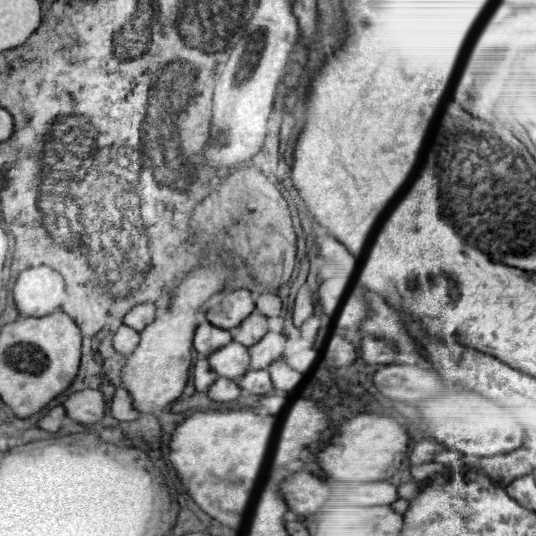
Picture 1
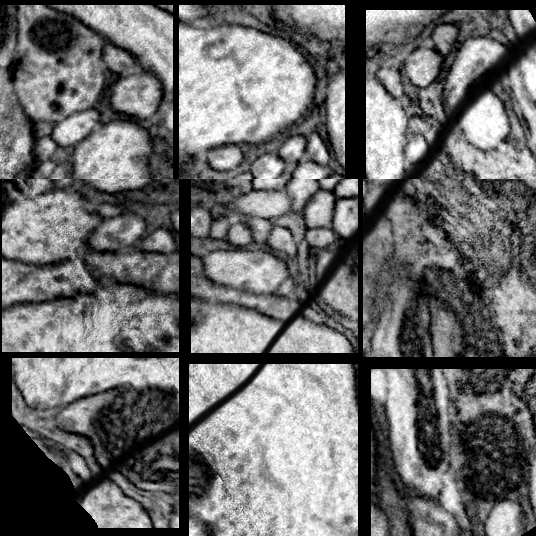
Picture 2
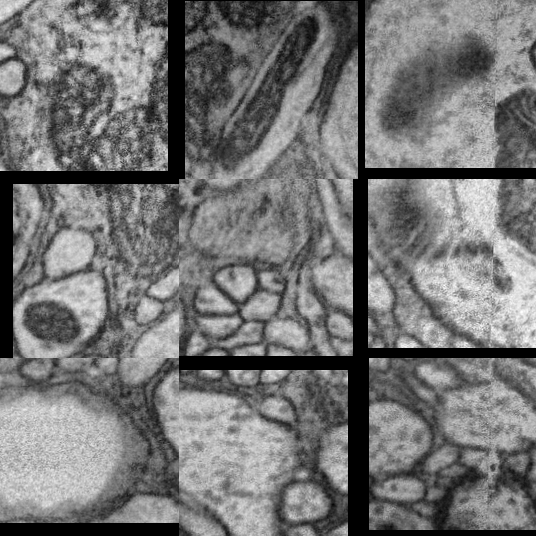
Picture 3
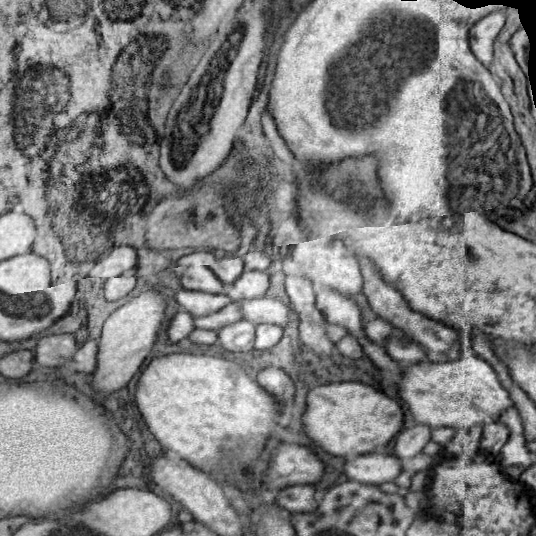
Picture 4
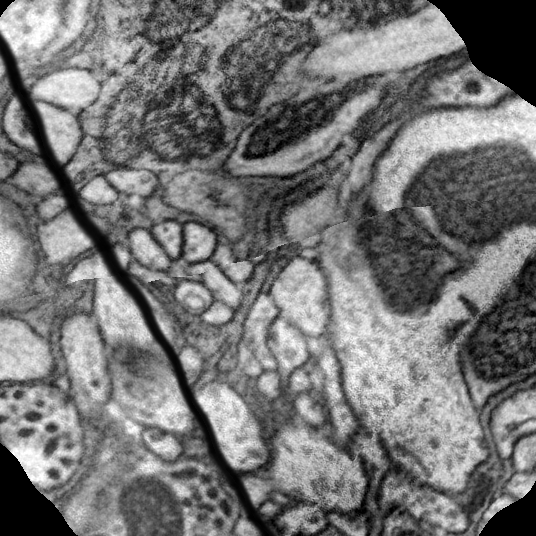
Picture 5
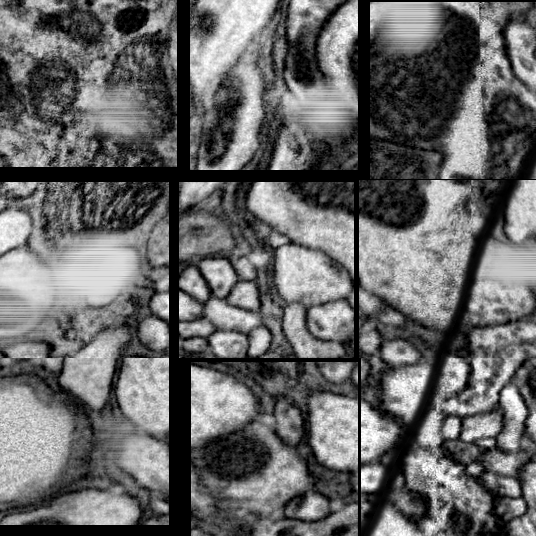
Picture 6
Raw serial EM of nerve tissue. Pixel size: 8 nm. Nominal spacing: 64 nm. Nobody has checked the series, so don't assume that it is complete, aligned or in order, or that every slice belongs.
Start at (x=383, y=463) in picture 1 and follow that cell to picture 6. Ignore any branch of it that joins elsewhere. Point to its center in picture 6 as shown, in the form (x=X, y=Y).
(x=350, y=435)

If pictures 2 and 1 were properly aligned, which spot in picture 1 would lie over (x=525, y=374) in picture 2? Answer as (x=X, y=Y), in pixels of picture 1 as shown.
(x=138, y=64)

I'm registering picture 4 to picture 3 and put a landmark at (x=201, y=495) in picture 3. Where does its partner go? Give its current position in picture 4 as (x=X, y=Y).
(x=200, y=462)

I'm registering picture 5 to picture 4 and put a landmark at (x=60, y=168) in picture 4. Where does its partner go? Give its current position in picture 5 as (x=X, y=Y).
(x=157, y=73)

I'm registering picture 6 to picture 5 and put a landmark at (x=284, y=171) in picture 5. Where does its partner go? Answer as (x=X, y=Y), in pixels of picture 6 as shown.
(x=250, y=155)

